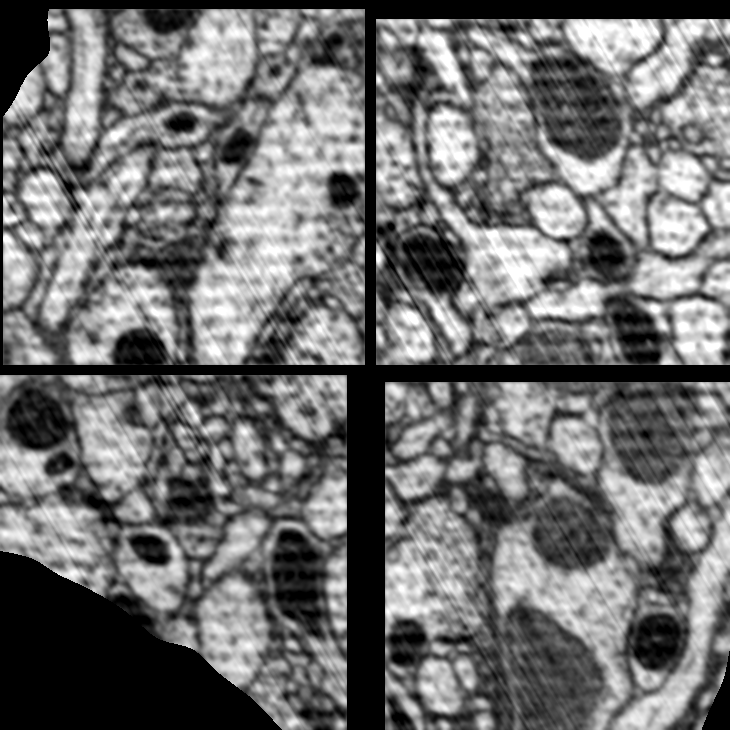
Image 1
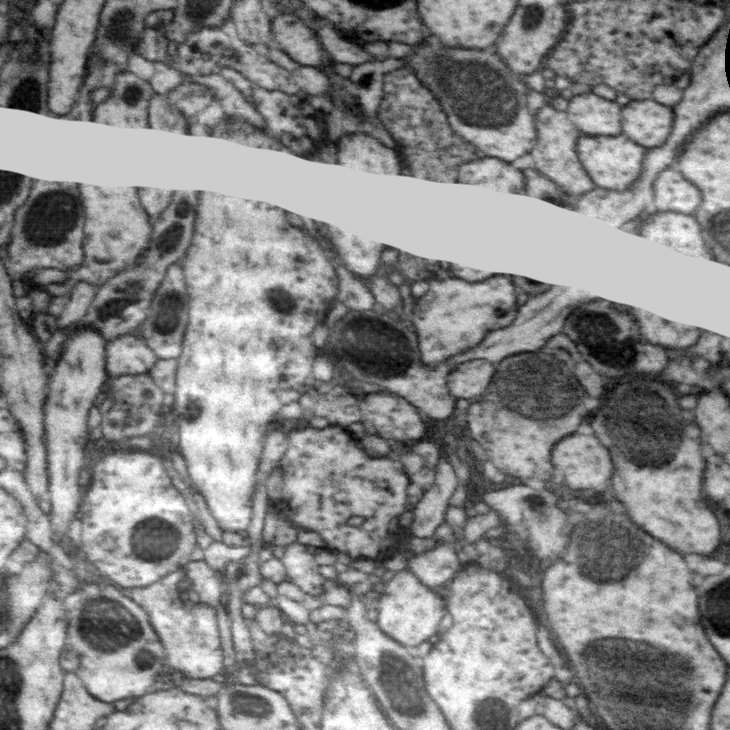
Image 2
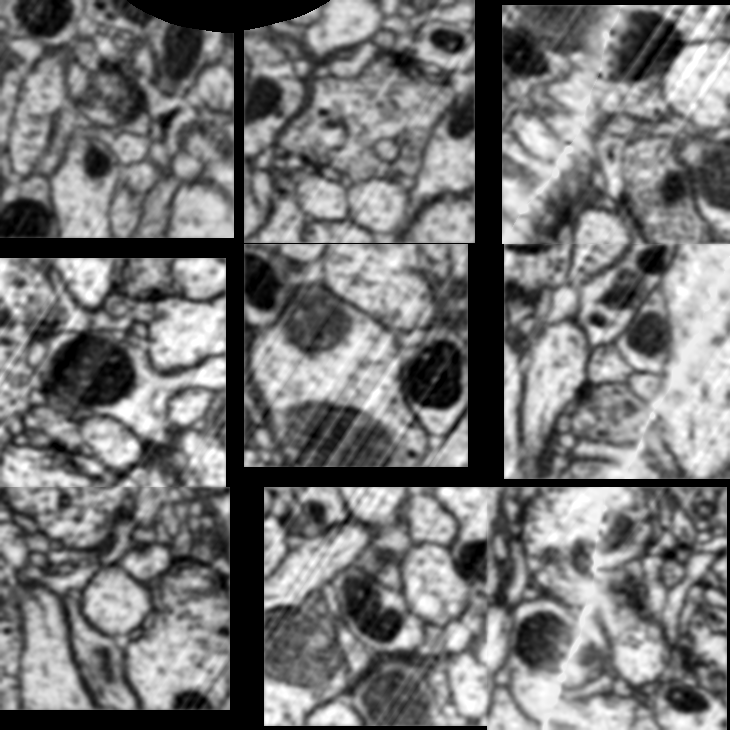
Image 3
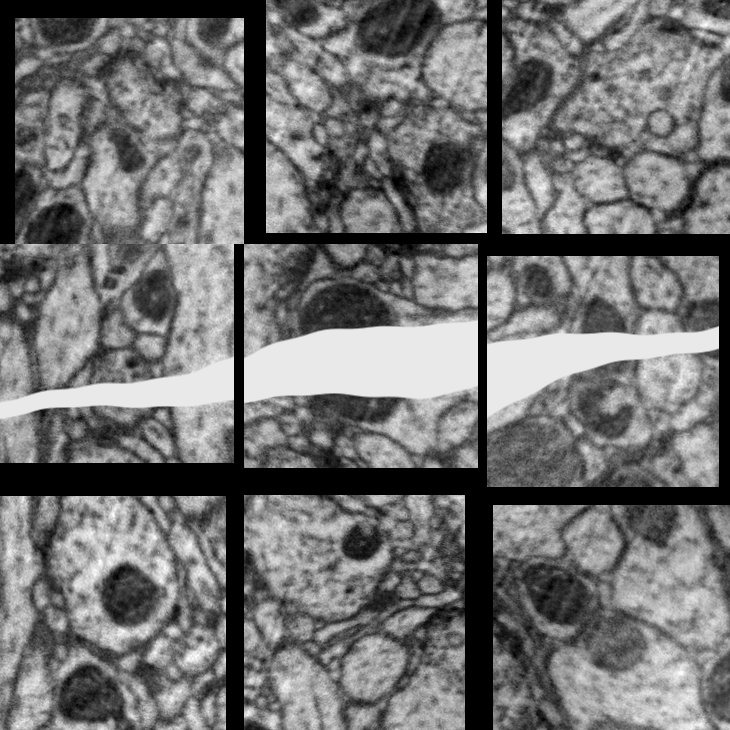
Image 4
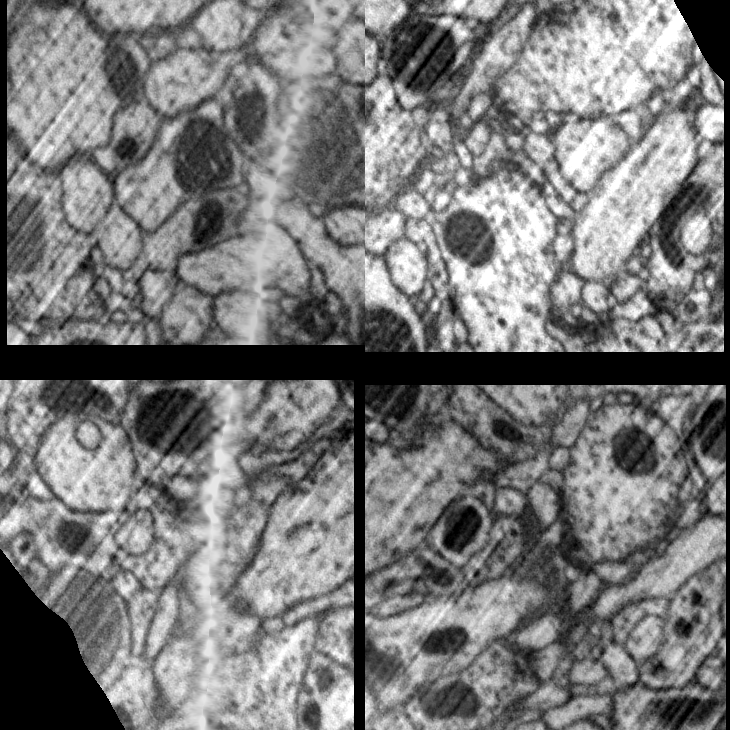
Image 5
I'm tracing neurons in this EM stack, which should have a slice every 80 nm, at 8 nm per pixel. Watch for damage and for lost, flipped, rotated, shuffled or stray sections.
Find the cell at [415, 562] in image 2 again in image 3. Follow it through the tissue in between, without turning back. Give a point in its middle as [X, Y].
[146, 563]

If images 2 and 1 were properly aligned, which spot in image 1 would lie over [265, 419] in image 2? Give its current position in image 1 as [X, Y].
[286, 282]

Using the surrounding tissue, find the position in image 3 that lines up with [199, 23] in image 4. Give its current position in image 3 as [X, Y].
[172, 34]

